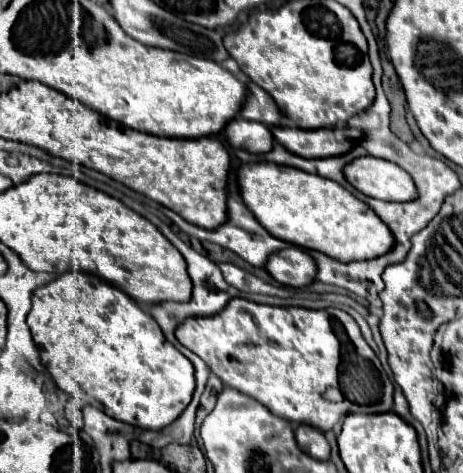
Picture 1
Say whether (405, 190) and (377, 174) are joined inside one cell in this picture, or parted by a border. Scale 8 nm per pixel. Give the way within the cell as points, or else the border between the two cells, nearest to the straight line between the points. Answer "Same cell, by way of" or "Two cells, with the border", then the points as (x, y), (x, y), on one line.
Same cell, by way of (387, 188)

